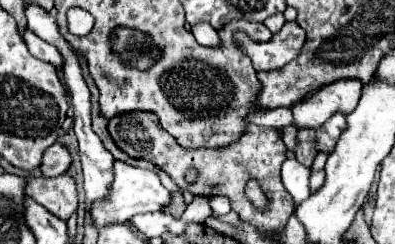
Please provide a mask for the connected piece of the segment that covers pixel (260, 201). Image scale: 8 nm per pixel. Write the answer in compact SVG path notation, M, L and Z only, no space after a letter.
M250 179L250 181L246 183L246 197L248 197L248 199L250 199L250 201L252 201L252 203L260 210L264 210L268 206L266 193L262 191L260 183L254 181L254 179Z

